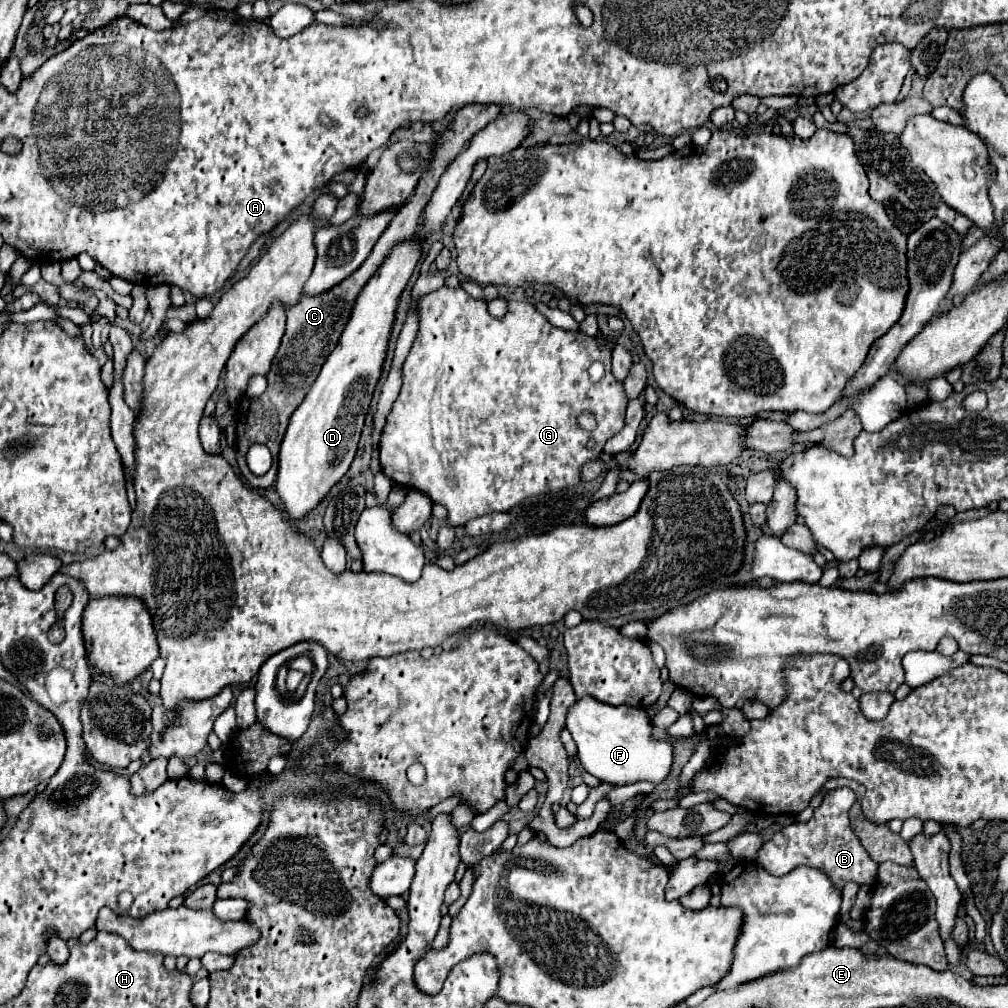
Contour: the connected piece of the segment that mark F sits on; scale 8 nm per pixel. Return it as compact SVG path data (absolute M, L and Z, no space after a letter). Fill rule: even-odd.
M581 698L577 700L567 716L567 730L571 732L573 740L577 742L579 748L579 762L583 764L583 768L597 776L601 782L607 784L615 784L615 786L625 786L625 784L633 784L633 782L665 782L669 772L671 772L671 764L673 764L673 744L671 742L659 742L653 736L653 724L649 714L643 708L633 708L633 706L609 706L603 704L595 698Z

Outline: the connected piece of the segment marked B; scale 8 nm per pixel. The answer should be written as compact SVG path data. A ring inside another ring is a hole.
M837 788L827 792L823 804L815 810L809 822L789 824L787 828L777 832L769 842L763 844L763 848L757 854L757 864L767 868L767 872L775 876L787 874L793 868L805 864L823 870L839 886L845 886L847 882L875 884L877 864L869 858L869 854L861 846L861 840L855 836L849 824L847 812L853 802L855 802L855 794L849 788Z

